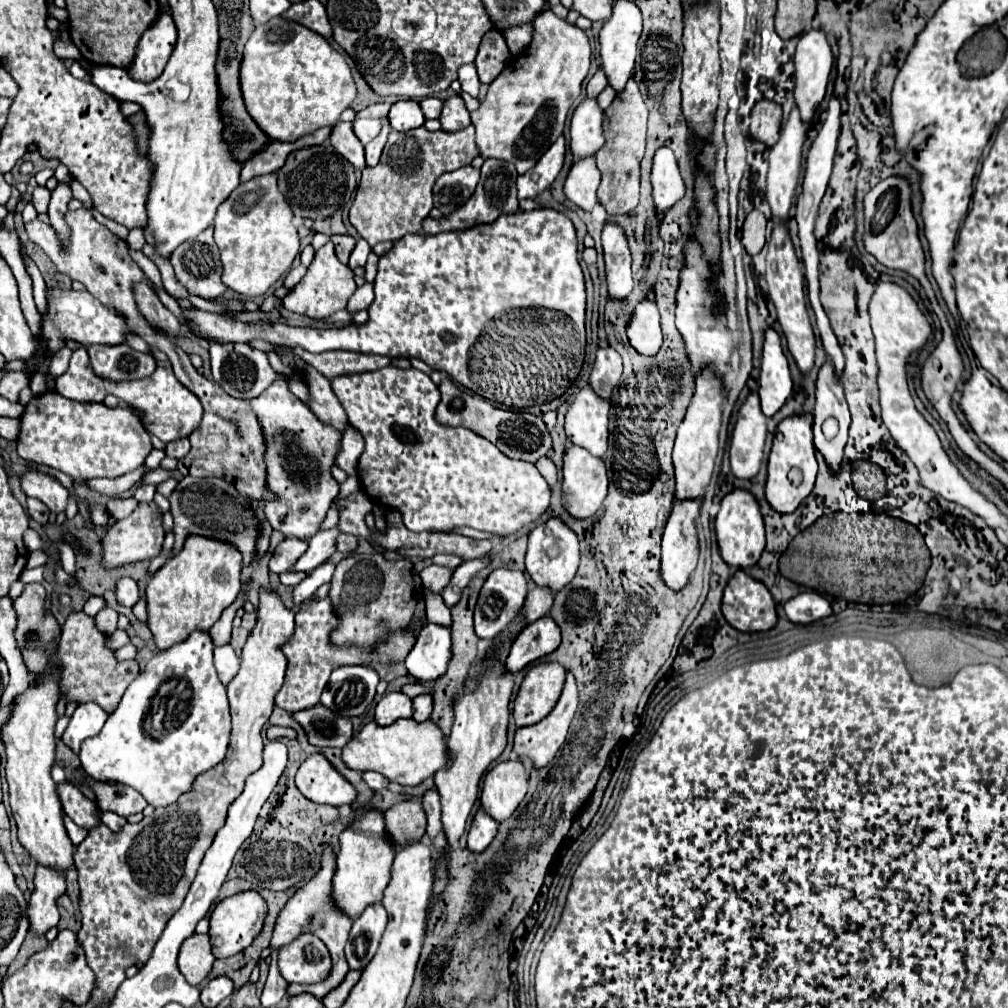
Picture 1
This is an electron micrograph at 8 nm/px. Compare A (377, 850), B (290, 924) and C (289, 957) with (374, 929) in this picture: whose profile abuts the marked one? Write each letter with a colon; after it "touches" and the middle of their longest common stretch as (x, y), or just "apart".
A: touches (365, 909)
B: touches (345, 944)
C: apart

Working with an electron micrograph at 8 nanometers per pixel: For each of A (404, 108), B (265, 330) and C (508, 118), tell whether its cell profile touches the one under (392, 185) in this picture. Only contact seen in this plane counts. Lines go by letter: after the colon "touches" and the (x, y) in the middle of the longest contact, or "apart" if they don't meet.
A: touches (408, 129)
B: touches (407, 233)
C: touches (474, 138)

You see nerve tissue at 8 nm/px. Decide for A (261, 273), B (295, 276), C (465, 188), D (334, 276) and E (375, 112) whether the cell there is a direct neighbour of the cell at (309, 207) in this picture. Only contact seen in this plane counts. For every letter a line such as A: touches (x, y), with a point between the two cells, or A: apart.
A: touches (283, 196)
B: apart
C: apart
D: apart
E: apart

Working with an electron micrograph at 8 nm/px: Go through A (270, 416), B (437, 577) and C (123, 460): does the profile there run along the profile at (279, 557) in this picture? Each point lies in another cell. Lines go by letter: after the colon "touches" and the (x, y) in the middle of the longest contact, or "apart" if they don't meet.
A: touches (296, 538)
B: apart
C: apart

